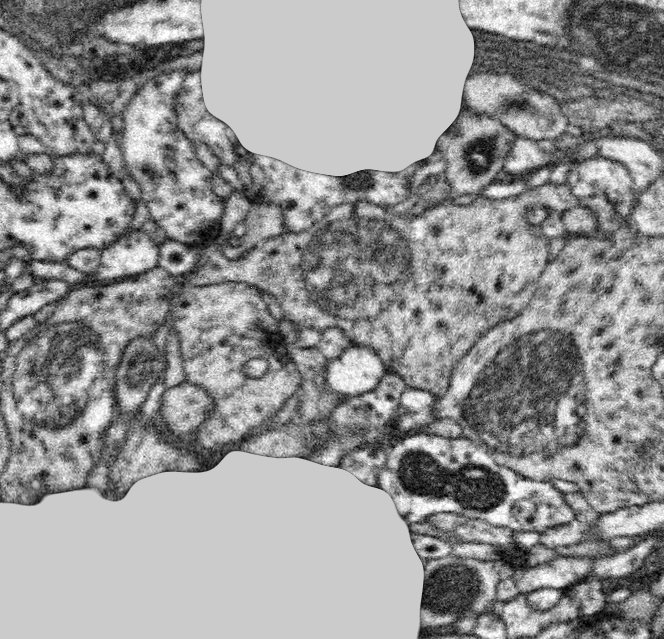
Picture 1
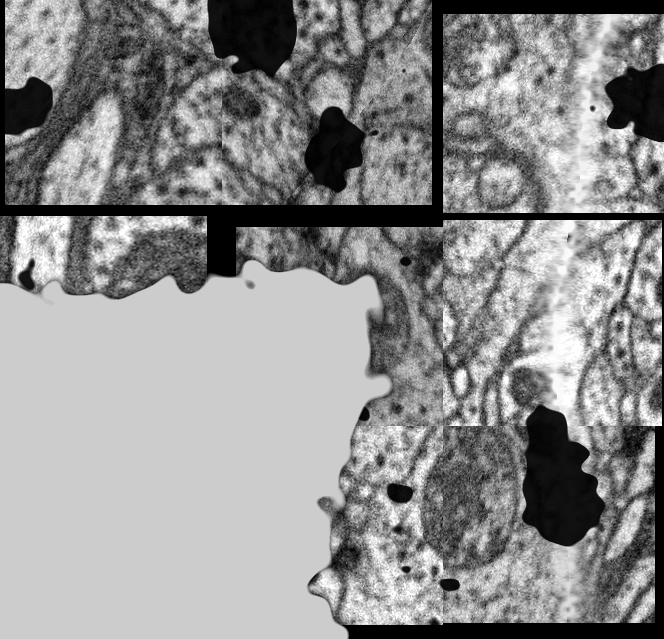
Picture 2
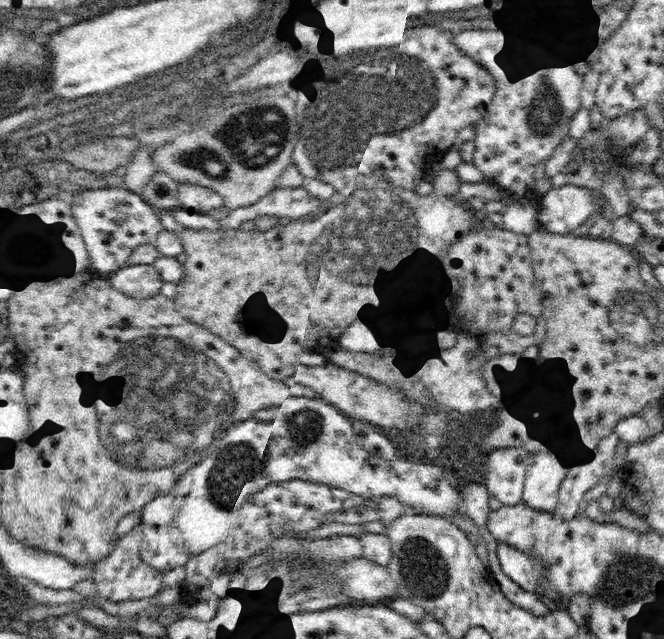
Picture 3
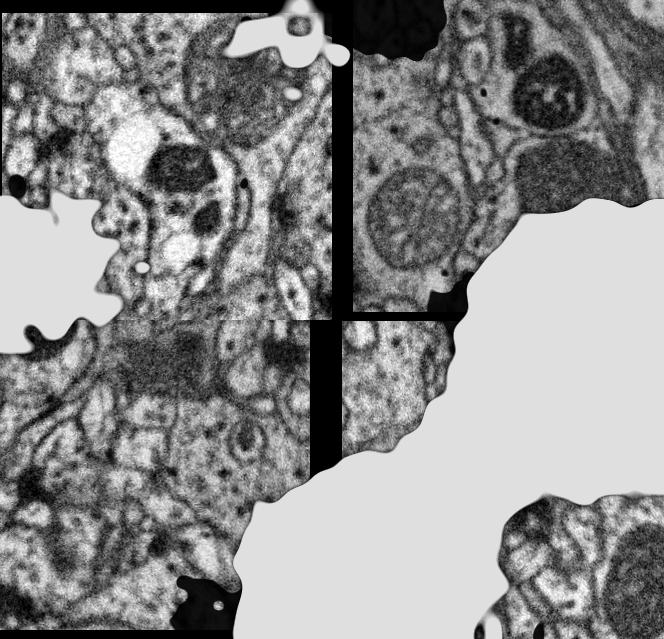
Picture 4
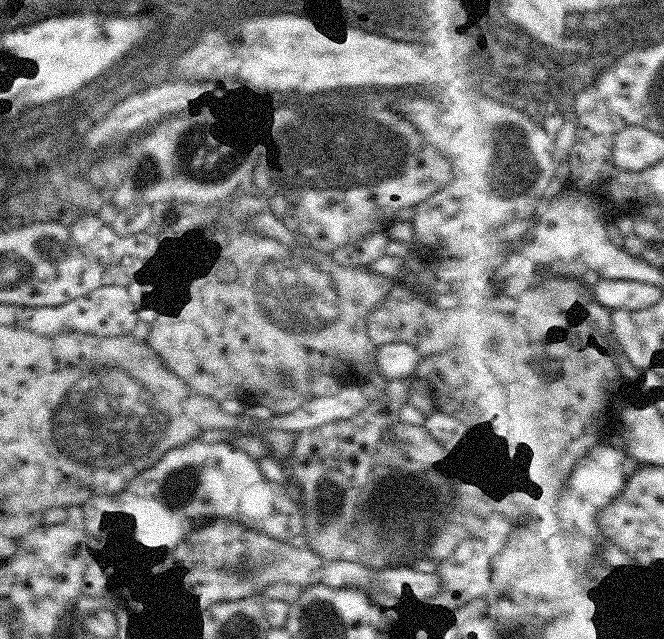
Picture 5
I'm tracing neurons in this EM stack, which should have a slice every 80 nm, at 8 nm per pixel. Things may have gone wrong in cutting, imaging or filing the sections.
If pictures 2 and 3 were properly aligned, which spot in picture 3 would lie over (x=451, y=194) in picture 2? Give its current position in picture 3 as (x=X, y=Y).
(x=500, y=331)

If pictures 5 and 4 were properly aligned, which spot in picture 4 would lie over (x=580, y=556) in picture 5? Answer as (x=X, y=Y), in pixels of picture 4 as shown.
(x=116, y=539)

